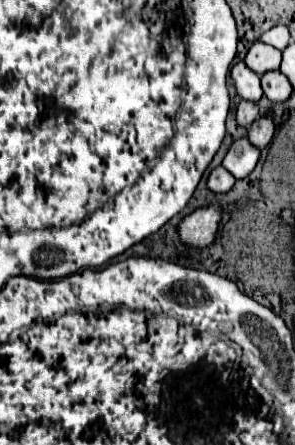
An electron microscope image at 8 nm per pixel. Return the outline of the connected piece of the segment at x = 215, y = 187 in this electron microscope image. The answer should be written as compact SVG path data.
M223 166L213 168L213 172L209 174L209 180L207 180L207 188L215 194L229 192L233 188L233 184L235 184L235 178Z

